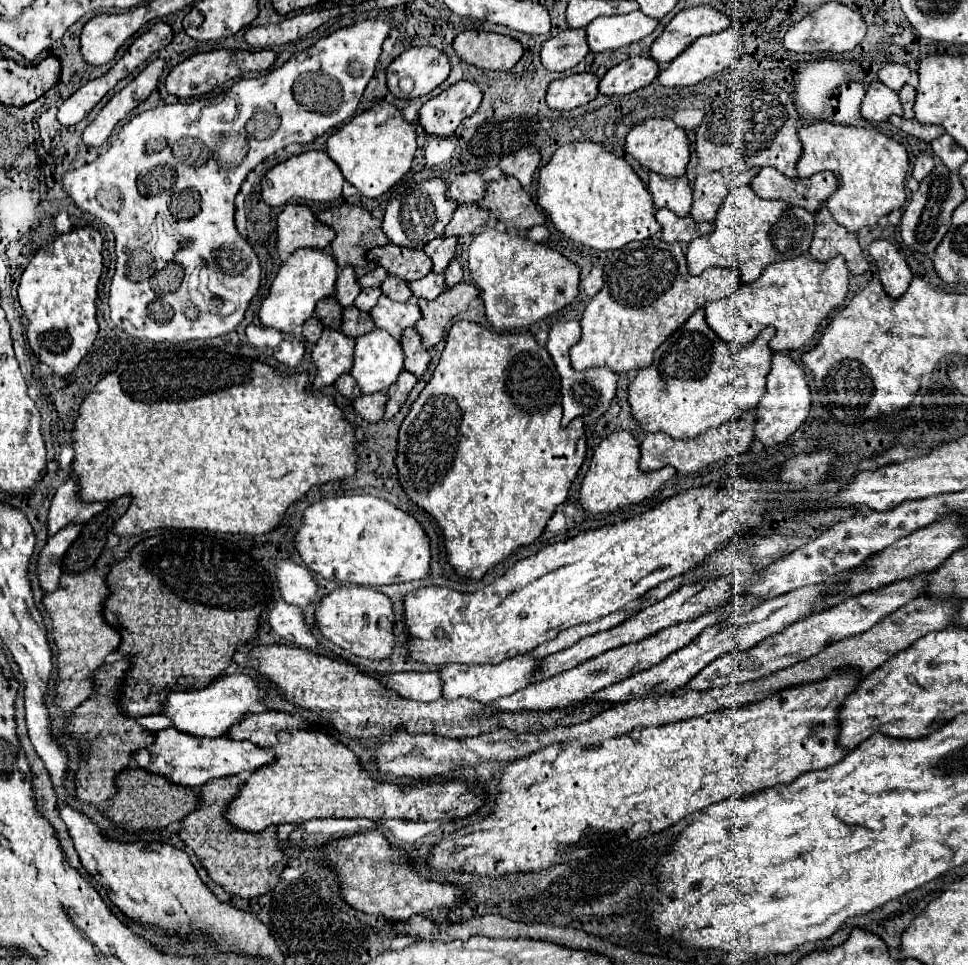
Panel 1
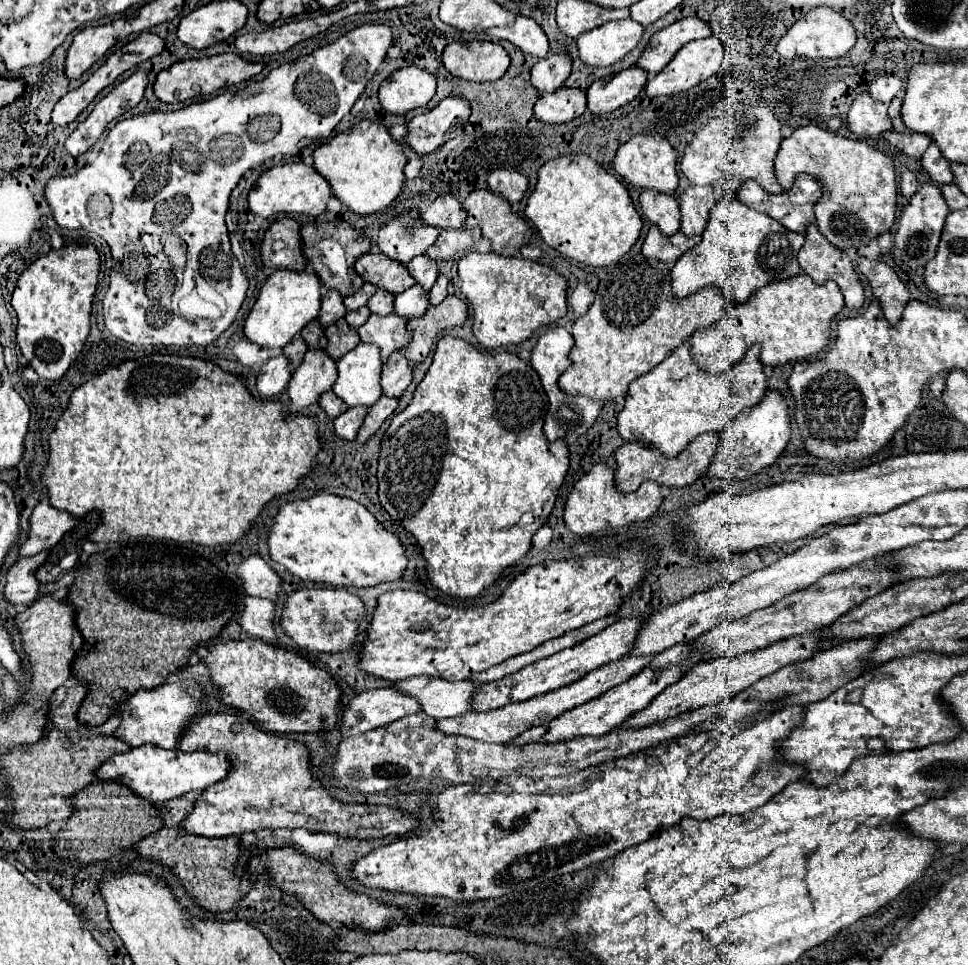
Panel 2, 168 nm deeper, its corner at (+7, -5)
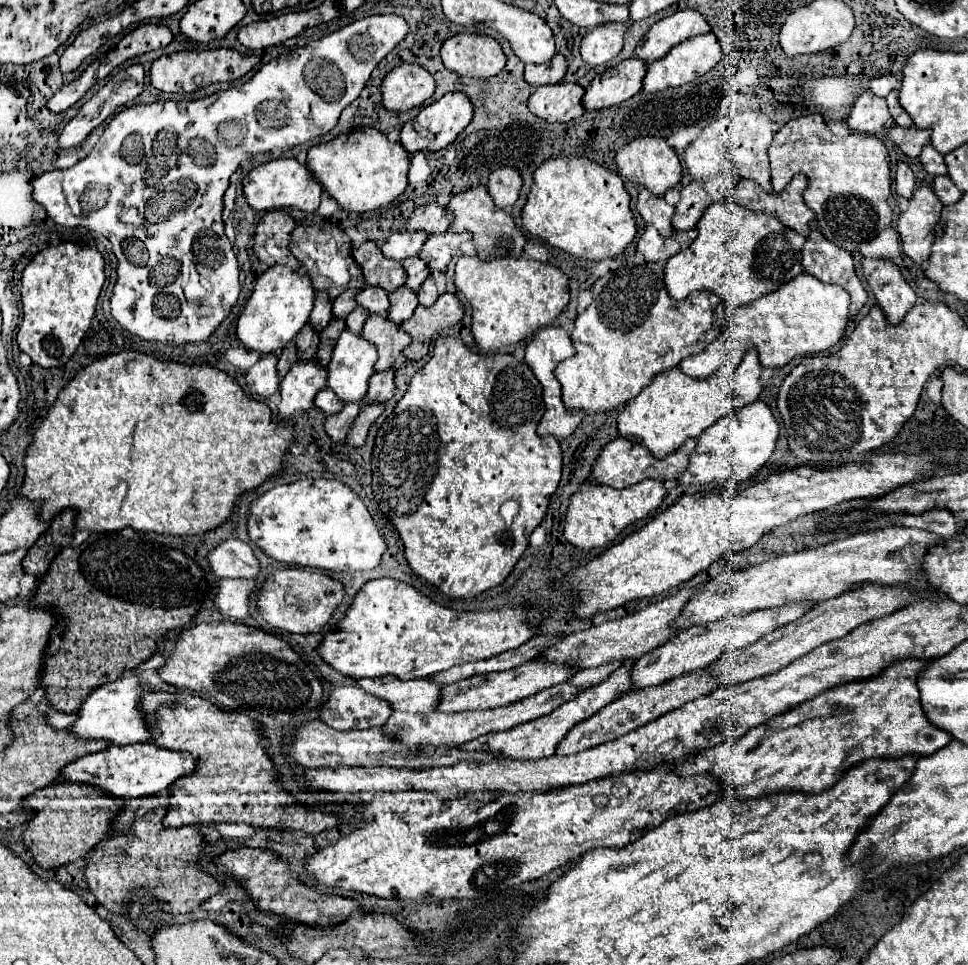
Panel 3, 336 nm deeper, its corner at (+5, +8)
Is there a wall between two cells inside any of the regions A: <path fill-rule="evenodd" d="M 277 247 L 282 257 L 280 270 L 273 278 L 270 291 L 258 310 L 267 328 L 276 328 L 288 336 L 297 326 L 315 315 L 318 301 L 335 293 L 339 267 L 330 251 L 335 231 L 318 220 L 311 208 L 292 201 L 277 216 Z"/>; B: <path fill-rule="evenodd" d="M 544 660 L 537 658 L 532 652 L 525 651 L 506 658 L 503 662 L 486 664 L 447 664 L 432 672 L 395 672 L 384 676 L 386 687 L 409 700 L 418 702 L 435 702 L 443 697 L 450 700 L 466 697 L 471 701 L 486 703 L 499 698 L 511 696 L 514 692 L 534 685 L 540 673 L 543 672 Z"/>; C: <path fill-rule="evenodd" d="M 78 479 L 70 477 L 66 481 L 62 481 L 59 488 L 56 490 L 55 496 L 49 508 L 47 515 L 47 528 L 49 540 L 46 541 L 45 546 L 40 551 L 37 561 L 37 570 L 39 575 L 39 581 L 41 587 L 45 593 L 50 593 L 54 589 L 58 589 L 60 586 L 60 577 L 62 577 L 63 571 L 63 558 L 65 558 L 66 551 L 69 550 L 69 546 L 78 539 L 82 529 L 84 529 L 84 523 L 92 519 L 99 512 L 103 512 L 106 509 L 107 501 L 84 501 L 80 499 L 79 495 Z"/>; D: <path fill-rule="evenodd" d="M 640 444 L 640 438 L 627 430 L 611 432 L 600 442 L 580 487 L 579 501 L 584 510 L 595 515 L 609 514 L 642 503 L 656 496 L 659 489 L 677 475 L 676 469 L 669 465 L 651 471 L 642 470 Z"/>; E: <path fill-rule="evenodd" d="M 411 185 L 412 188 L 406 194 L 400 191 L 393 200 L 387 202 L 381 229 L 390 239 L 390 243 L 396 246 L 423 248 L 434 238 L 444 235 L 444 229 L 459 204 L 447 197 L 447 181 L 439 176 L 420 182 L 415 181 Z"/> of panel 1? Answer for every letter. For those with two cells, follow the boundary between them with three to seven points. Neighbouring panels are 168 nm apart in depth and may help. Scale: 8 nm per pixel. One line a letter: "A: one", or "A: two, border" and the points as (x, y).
A: two, border (329, 250), (326, 248), (299, 247), (282, 258)
B: two, border (438, 668), (442, 682), (443, 696)
C: two, border (83, 523), (75, 522), (65, 525), (49, 537)
D: one
E: one

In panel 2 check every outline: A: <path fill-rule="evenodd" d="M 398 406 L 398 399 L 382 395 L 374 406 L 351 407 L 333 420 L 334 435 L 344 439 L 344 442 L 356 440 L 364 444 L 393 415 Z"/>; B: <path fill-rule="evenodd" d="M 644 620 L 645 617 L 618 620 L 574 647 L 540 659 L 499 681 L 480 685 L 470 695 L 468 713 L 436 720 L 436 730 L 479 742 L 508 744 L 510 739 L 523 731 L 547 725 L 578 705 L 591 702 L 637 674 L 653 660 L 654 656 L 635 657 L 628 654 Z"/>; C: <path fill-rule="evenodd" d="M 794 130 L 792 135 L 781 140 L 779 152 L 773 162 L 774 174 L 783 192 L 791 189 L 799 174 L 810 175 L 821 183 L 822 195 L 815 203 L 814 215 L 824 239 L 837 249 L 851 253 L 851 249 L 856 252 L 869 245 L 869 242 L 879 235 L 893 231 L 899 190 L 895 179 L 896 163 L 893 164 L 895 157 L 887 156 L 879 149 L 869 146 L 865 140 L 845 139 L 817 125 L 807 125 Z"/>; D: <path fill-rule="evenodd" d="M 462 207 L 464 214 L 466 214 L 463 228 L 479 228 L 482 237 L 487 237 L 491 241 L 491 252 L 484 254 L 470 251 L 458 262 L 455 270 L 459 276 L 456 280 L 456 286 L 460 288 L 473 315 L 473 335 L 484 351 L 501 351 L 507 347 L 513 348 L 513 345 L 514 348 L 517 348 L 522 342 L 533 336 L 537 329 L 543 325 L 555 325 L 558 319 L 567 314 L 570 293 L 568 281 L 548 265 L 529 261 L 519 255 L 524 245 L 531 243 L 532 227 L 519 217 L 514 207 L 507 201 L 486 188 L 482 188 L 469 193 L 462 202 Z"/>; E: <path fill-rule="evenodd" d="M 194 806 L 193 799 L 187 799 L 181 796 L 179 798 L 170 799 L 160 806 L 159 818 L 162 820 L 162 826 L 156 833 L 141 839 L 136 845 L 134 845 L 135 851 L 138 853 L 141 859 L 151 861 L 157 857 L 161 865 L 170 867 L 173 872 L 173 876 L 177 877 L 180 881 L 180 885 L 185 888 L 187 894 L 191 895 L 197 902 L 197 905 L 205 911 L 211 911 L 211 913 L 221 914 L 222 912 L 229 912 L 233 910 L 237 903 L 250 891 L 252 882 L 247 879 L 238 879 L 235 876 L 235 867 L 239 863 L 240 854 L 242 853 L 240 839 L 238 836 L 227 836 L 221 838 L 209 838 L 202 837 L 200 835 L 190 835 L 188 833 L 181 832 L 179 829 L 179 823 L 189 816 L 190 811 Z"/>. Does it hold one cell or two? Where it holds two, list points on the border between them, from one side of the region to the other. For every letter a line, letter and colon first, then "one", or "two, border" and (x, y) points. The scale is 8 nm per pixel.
A: two, border (368, 408), (356, 433), (356, 439)
B: two, border (628, 654), (607, 662), (575, 682), (548, 693), (497, 709), (480, 712), (469, 710)
C: one
D: two, border (491, 252), (507, 256), (518, 255)
E: one

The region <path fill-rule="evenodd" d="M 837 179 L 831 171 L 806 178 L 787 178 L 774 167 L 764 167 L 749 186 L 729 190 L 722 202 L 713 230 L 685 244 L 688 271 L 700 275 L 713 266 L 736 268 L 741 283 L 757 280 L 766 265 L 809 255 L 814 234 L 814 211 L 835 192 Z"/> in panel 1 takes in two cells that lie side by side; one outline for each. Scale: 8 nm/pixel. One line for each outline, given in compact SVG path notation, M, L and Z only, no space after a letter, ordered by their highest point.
M764 167L749 184L759 198L784 200L810 213L835 192L837 179L831 171L817 172L806 178L787 178L774 167Z
M750 185L734 188L716 213L712 232L685 244L688 271L700 275L713 266L736 268L741 283L749 284L760 277L766 265L809 255L814 223L813 213L800 206L759 198Z

